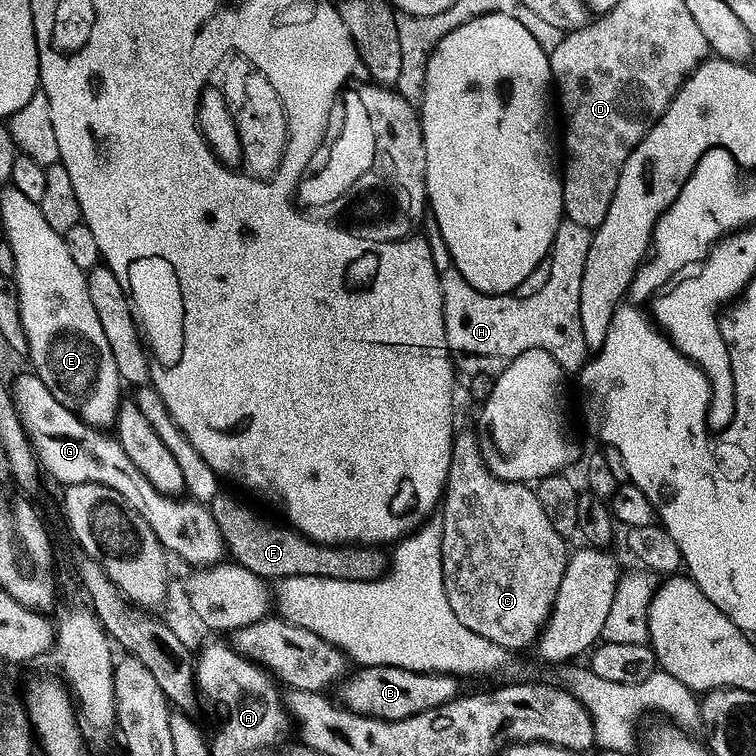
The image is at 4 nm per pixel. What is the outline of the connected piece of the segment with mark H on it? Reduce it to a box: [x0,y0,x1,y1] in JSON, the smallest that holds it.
[440,218,593,374]

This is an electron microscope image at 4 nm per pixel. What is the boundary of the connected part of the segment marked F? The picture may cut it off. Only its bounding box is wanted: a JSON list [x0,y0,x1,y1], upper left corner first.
[208,492,390,581]

